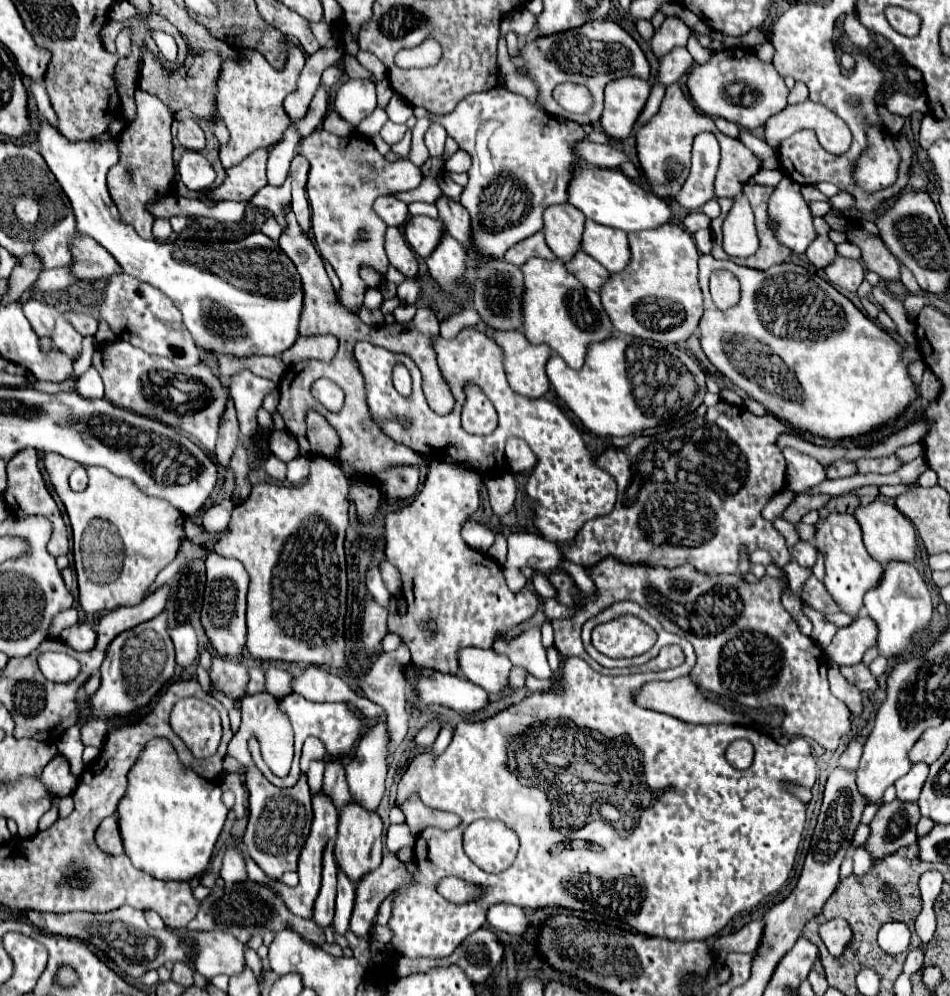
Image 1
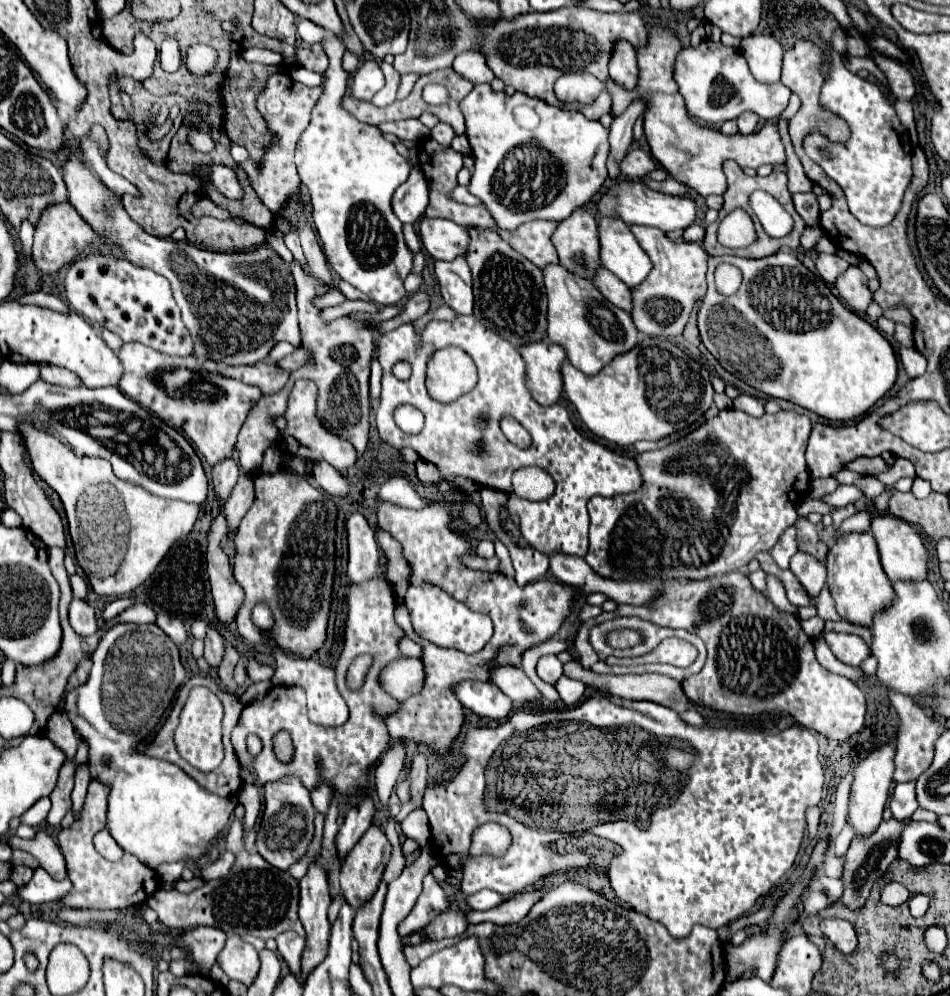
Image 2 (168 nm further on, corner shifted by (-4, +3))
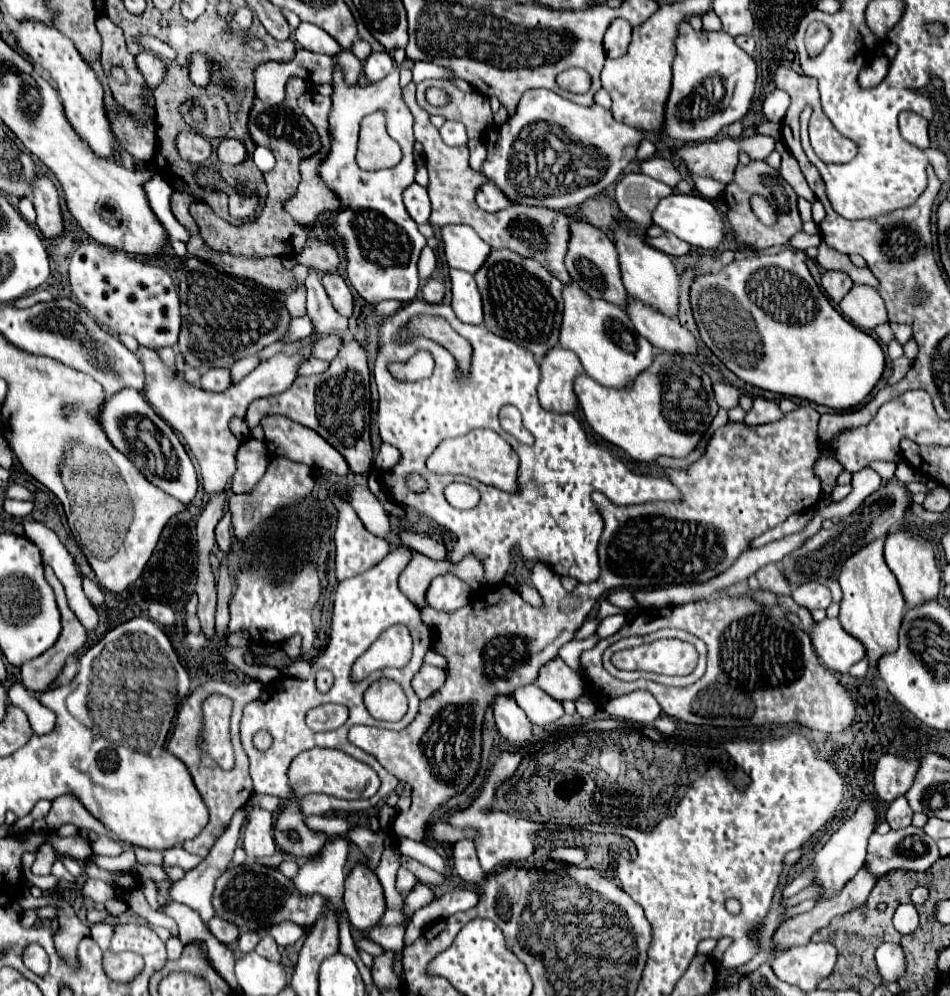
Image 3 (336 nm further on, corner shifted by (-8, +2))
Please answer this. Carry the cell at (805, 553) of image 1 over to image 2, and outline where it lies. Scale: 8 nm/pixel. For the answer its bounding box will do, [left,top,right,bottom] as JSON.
[791,552,827,598]

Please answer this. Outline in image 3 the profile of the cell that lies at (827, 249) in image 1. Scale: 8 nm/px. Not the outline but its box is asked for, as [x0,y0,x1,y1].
[821,271,853,303]

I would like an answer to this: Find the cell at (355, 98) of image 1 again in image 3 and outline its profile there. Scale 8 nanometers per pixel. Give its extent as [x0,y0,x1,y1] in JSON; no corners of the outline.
[363,51,395,83]

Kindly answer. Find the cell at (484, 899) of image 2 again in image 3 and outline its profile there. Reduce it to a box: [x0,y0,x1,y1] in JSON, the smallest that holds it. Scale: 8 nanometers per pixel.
[405,889,479,945]

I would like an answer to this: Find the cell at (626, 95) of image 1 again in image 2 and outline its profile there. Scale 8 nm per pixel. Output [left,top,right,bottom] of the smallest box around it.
[609,40,637,88]

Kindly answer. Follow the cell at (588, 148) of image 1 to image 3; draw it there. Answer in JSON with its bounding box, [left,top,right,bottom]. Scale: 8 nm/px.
[639,157,681,187]

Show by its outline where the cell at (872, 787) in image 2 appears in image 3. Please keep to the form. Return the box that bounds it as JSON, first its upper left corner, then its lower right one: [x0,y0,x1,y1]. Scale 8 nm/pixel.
[813,799,877,899]

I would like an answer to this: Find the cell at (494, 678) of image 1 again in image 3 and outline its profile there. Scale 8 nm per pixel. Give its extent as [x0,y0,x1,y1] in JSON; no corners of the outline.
[511,683,563,725]

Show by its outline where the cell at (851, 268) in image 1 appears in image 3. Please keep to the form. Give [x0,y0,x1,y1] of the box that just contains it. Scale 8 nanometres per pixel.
[839,283,887,331]

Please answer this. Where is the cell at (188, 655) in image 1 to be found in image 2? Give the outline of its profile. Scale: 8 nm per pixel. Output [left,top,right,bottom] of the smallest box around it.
[155,614,187,646]

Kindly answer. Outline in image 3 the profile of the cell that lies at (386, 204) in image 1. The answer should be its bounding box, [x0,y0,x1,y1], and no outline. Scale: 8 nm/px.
[403,183,431,225]

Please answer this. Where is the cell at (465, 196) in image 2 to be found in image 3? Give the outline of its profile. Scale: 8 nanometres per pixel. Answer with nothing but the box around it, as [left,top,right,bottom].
[475,183,509,211]

